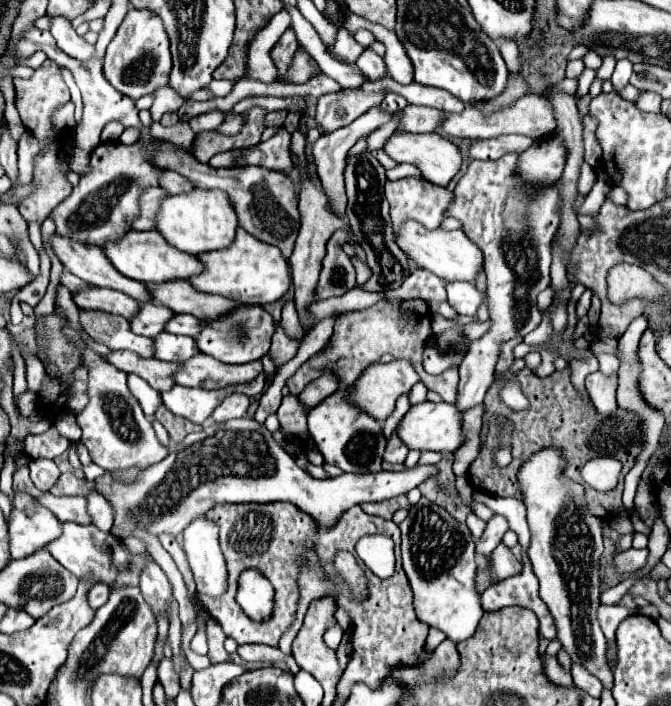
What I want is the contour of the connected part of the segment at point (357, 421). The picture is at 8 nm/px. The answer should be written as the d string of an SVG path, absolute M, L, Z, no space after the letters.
M345 389L327 397L321 405L317 405L317 409L311 409L307 415L307 427L325 463L337 465L341 471L349 471L349 473L381 471L381 459L387 445L381 433L381 427L373 417L369 417L367 413L361 413L361 409L345 401Z

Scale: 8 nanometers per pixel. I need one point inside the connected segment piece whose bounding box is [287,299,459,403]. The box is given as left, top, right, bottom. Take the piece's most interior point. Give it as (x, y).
(402, 328)

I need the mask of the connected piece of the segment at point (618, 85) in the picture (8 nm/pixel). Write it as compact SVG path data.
M617 61L617 67L615 67L615 73L611 77L611 83L615 87L615 91L621 91L625 85L629 85L629 77L633 73L631 69L633 65L629 61Z

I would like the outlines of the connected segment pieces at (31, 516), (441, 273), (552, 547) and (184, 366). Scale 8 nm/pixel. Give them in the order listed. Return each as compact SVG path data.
M15 493L7 527L11 559L27 557L61 535L59 519L29 493Z
M409 219L397 231L397 245L409 259L417 263L417 267L429 269L443 281L473 281L483 265L481 249L477 249L477 245L473 245L461 229L455 231L445 231L441 227L427 229L421 223Z
M543 449L535 453L525 467L519 469L519 485L523 489L523 503L527 507L527 521L531 529L531 545L527 555L533 563L533 573L539 579L539 597L545 601L547 609L553 615L557 627L557 641L569 653L573 663L583 665L587 671L601 671L607 667L607 641L597 621L599 609L599 587L601 587L601 553L603 553L603 537L601 537L601 519L591 515L585 507L585 491L581 483L573 483L563 475L565 461L557 449Z
M195 353L191 359L179 363L173 381L187 387L217 389L231 383L247 383L263 371L261 361L245 365L225 365L205 353Z

